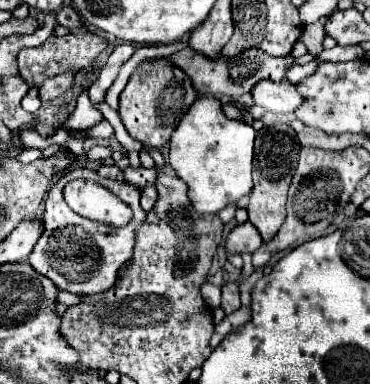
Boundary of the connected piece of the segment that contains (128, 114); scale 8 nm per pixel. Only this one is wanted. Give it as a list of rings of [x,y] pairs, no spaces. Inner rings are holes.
[[[147,60],[143,62],[129,78],[129,84],[121,92],[119,116],[127,132],[139,140],[145,148],[161,148],[171,140],[171,134],[183,114],[197,100],[197,90],[191,84],[191,78],[183,70],[175,68],[165,60]]]

